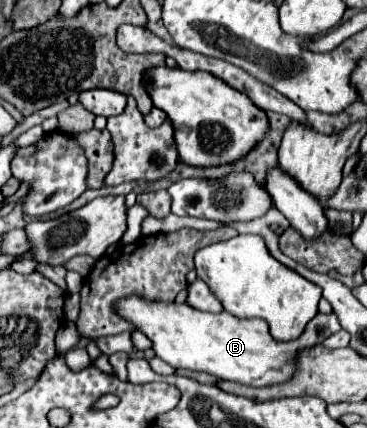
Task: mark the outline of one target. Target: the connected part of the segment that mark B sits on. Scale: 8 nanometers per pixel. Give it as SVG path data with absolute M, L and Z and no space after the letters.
M141 297L119 301L119 313L143 331L153 341L153 351L159 359L175 369L205 371L217 379L235 381L251 387L269 387L289 381L295 375L295 357L309 347L321 345L329 335L341 331L335 313L317 313L305 331L293 341L275 341L269 327L261 319L237 319L231 313L205 313L187 303L149 303Z

